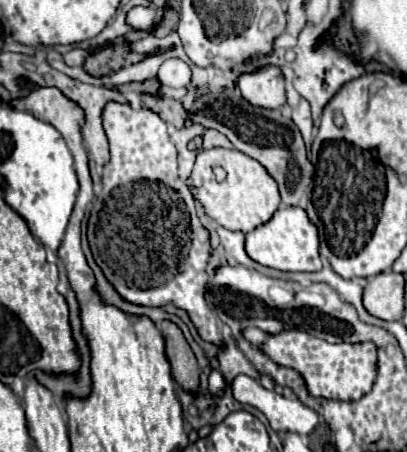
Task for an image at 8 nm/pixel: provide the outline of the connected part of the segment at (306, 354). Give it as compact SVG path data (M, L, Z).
M245 329L247 341L263 351L269 359L283 367L291 367L303 375L305 385L313 397L339 399L339 401L357 401L367 395L373 387L377 375L377 347L371 341L365 343L327 343L319 337L313 337L305 331L289 329L277 335L265 333L261 329Z

